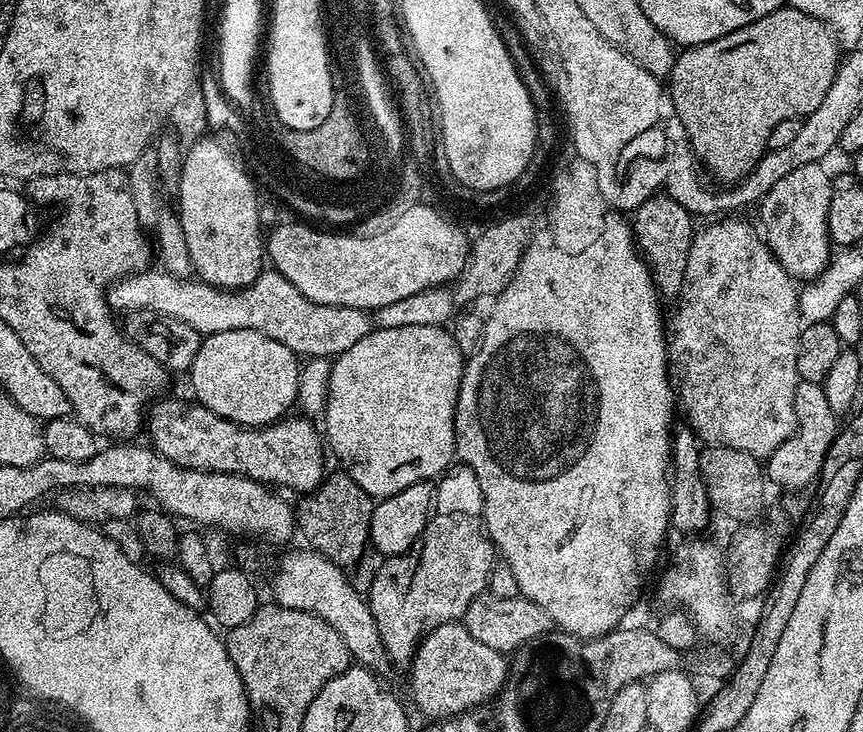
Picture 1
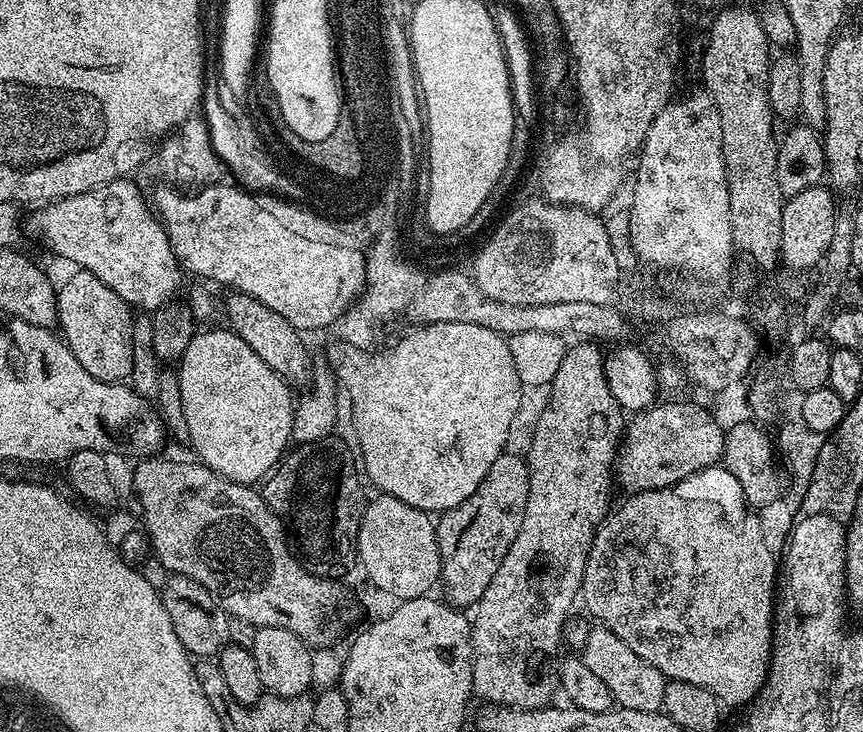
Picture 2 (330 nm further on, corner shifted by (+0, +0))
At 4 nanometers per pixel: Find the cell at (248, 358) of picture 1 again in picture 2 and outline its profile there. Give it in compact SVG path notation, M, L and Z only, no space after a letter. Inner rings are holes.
M224 326L213 332L197 331L190 346L186 346L186 354L178 362L178 375L182 412L189 430L188 444L196 451L195 459L222 478L239 484L252 486L263 481L280 463L292 440L294 395L289 381L274 374L274 370L270 370L270 366L266 366L266 362L262 362L236 332Z

